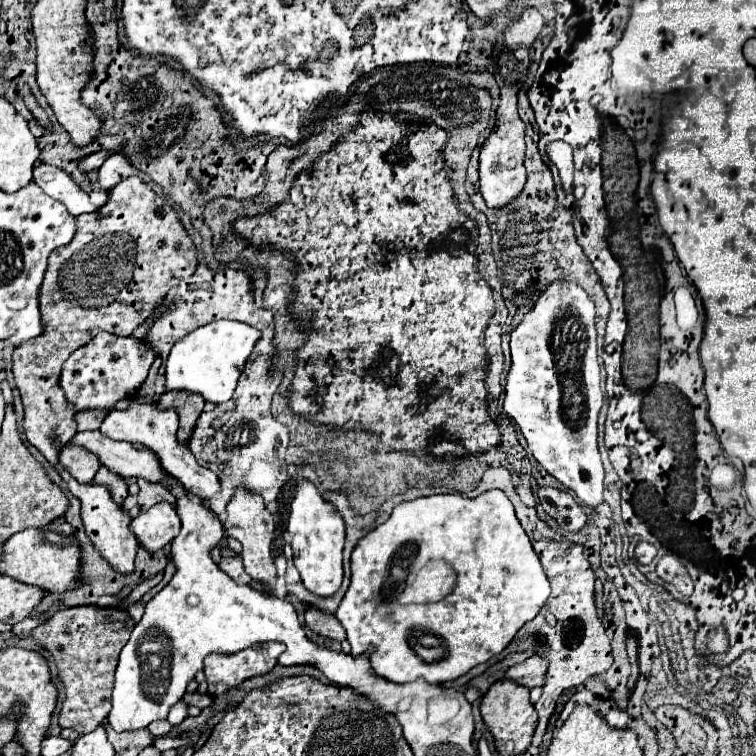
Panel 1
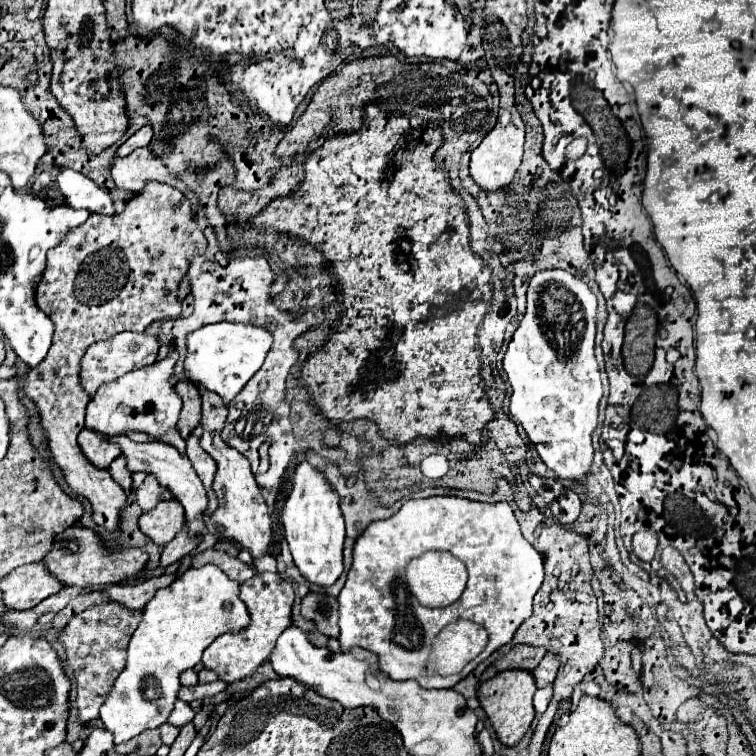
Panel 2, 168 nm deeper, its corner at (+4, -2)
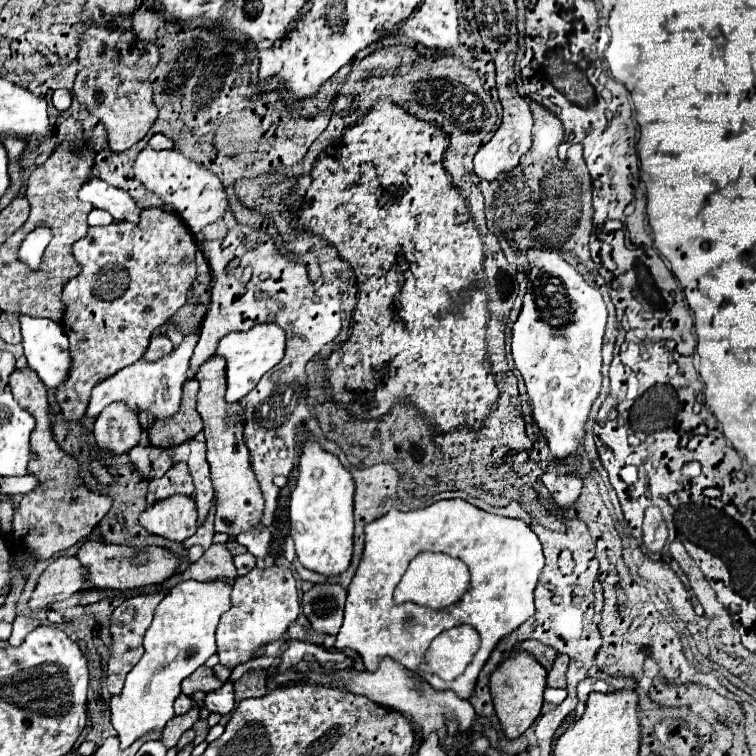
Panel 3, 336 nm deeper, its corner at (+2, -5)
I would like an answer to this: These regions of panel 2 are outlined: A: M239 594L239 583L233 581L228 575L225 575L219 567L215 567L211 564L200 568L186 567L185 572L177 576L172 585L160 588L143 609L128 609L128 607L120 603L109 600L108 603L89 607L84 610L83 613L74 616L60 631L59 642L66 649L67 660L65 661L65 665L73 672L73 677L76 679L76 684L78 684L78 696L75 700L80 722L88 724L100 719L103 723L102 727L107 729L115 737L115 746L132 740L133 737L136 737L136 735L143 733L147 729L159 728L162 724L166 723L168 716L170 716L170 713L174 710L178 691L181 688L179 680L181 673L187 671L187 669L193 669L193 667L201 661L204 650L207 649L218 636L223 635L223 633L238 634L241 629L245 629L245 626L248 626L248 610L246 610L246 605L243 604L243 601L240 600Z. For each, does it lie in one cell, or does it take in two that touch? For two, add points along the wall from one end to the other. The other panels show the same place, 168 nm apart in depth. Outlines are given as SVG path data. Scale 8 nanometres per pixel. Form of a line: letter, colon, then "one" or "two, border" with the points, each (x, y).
A: two, border (143, 609), (141, 619), (127, 644), (125, 666), (105, 696), (98, 710), (99, 718)

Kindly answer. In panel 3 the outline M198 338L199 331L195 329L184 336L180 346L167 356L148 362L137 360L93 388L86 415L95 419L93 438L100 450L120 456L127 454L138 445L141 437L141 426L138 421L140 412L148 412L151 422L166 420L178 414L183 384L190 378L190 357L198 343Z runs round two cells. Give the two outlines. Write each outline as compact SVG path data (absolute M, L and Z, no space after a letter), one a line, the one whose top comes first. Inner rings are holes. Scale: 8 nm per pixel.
M194 330L187 336L178 348L173 349L170 354L160 360L148 361L137 360L134 364L118 370L113 376L106 378L97 384L92 390L86 415L96 419L113 402L126 404L133 412L148 412L151 422L166 420L178 414L182 400L183 384L189 380L189 361L198 343L199 331Z
M121 402L106 406L93 424L93 438L100 450L120 456L138 445L141 437L138 415Z

